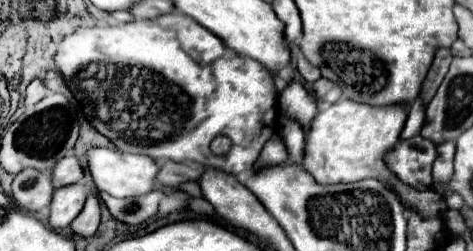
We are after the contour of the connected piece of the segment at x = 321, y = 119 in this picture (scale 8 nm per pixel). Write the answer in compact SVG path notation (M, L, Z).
M342 99L330 105L326 111L318 113L312 121L310 133L306 137L306 151L304 151L304 167L306 171L318 181L318 183L354 183L362 181L366 177L380 177L390 179L394 189L400 191L400 195L420 211L428 215L442 217L446 213L446 201L430 191L416 191L406 187L398 181L398 177L392 177L392 171L382 161L382 155L390 151L402 133L402 127L408 117L408 105L392 105L392 107L368 107L364 103L356 103L352 99Z

